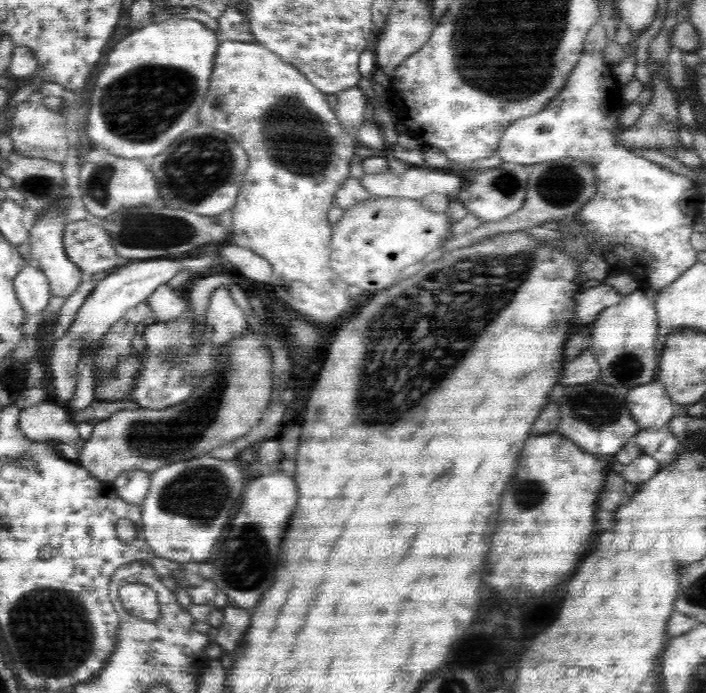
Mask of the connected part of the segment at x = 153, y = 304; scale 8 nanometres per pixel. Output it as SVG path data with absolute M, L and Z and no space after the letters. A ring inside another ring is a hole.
M168 283L161 284L146 298L147 303L153 312L153 316L158 321L167 321L178 318L182 313L190 309L190 302L186 302L179 297L179 292L175 291Z

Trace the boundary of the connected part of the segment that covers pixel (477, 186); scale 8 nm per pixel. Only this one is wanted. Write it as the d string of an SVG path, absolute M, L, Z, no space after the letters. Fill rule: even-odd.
M503 162L499 167L485 169L484 174L478 174L472 182L466 182L460 189L456 198L464 208L480 219L482 223L499 221L513 212L516 212L523 204L527 193L528 176L531 173L531 167L524 164L513 162Z

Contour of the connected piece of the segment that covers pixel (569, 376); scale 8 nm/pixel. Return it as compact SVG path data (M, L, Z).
M583 350L572 362L564 366L564 376L560 376L560 384L574 386L594 382L600 376L600 365L593 350Z

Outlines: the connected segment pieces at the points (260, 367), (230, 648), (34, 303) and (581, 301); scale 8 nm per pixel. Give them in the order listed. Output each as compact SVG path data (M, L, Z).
M248 328L240 338L224 344L220 354L216 354L218 364L210 370L210 374L202 378L192 396L180 404L158 410L142 407L134 410L122 409L115 411L107 419L97 421L91 437L85 441L75 463L101 482L114 484L126 471L138 470L150 474L164 466L206 455L208 451L223 447L244 436L261 421L264 411L269 406L274 386L271 371L273 356L269 345L264 341L265 338L260 333Z
M231 603L222 607L222 612L224 620L219 626L216 643L222 647L223 652L233 656L234 650L238 648L238 644L250 628L251 614L248 614L250 610L244 610Z
M35 264L26 265L18 272L13 287L27 318L44 310L50 300L48 277Z
M604 283L582 290L576 296L576 304L578 304L576 322L592 326L592 323L604 309L618 304L622 299L622 293L618 293L614 287Z

